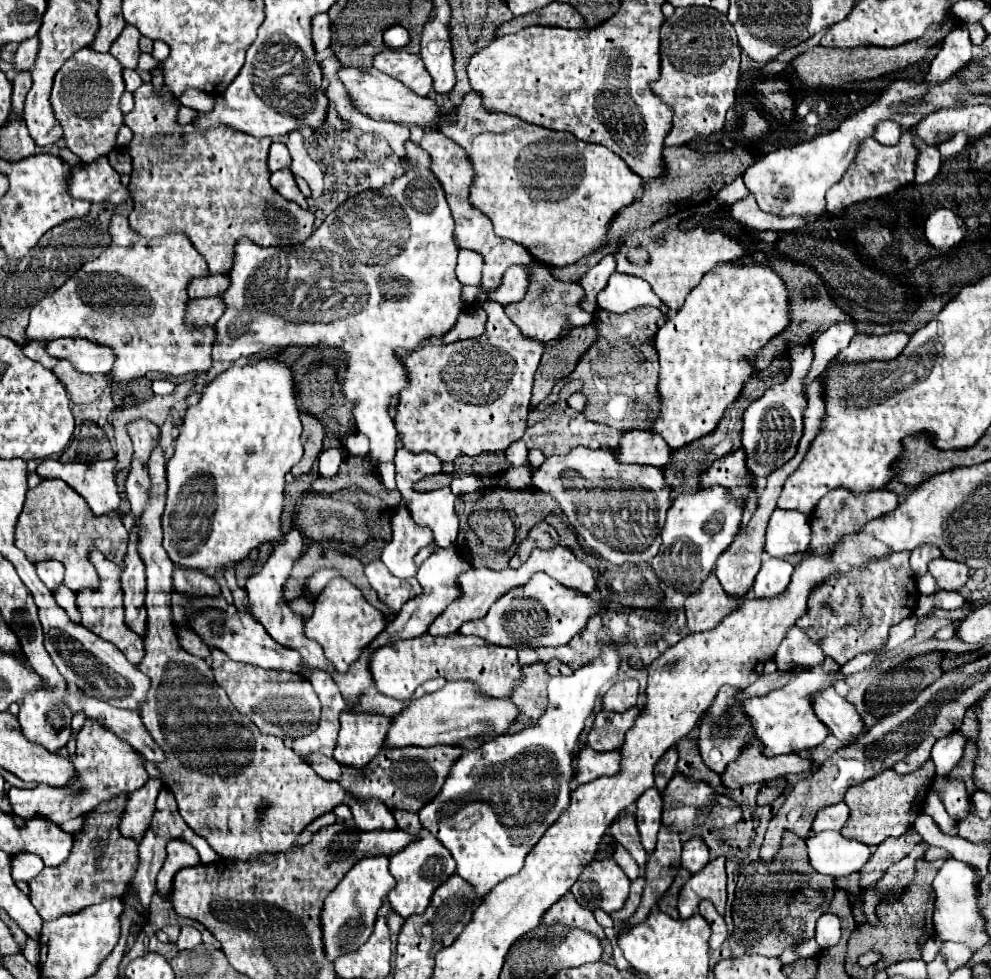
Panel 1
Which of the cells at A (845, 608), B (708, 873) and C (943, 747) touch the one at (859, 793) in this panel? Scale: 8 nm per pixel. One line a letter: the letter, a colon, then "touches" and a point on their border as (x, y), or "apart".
A: apart
B: apart
C: touches (934, 768)

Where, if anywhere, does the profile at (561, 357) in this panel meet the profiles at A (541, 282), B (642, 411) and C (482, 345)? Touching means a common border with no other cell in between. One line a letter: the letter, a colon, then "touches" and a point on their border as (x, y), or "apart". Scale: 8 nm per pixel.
A: touches (580, 326)
B: touches (574, 367)
C: touches (534, 376)

